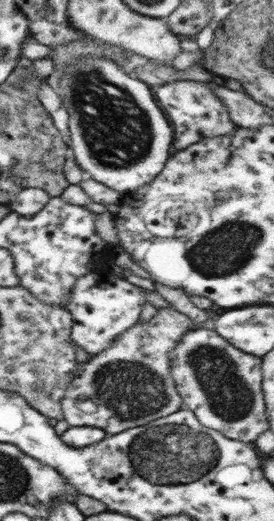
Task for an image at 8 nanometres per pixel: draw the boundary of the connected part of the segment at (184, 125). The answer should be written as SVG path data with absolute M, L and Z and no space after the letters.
M175 80L155 87L153 93L174 130L174 152L198 143L203 137L232 135L237 128L229 116L227 107L214 95L210 83Z

